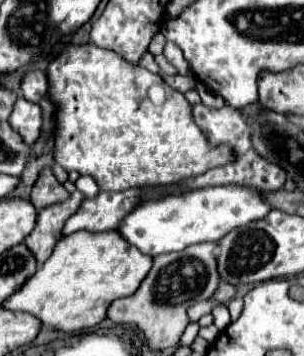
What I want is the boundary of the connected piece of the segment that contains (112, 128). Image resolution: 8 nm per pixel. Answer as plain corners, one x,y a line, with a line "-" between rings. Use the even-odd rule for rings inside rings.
92,42
66,44
58,52
58,56
48,64
46,76
48,76
48,98
54,104
56,112
52,114
54,160
66,172
76,170
78,174
92,176
100,190
128,190
166,184
170,186
184,178
200,176
212,166
222,166
232,160
230,146
218,148
208,146
208,140
204,138
204,134
200,134
198,126
194,124
190,104
182,92
172,90
160,76
148,72
146,68
124,62
124,58
120,58
116,52
98,48

